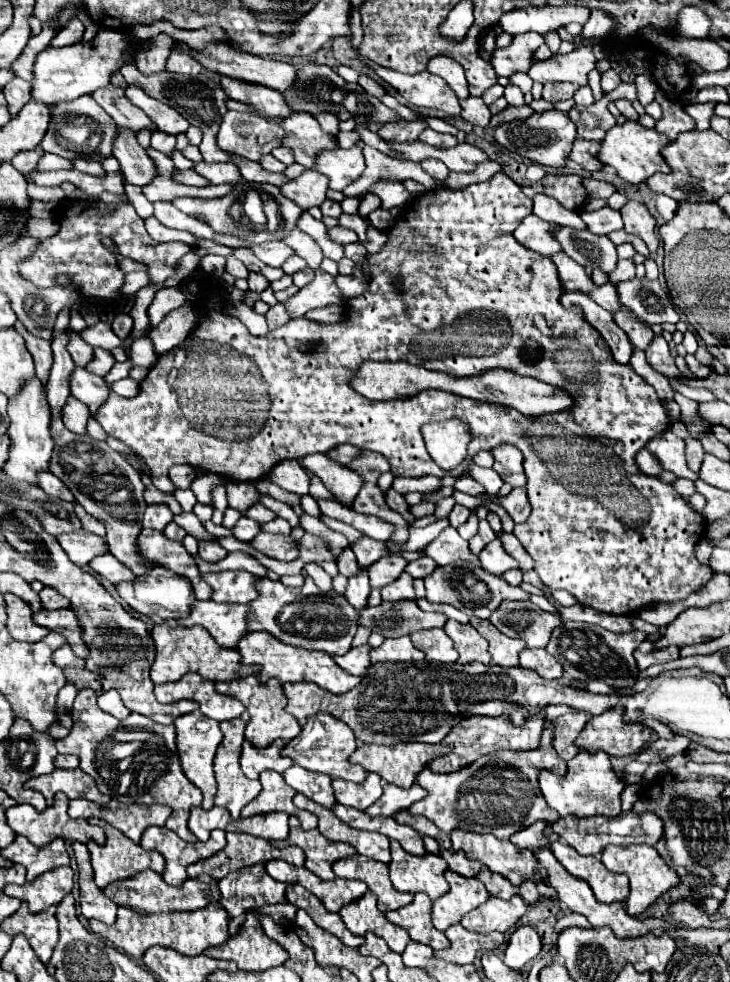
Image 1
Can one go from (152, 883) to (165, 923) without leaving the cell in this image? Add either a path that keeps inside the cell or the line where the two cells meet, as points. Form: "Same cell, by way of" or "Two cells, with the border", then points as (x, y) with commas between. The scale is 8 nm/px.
Two cells, with the border (119, 907), (125, 906), (127, 909), (136, 910), (140, 914), (182, 913), (183, 911), (194, 912), (194, 910), (201, 910), (211, 903), (217, 903)

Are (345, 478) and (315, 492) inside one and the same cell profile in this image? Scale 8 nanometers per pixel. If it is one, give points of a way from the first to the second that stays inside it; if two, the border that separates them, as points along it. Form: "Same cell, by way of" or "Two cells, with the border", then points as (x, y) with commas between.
Two cells, with the border (306, 470), (311, 470), (318, 478), (321, 478), (337, 501)

